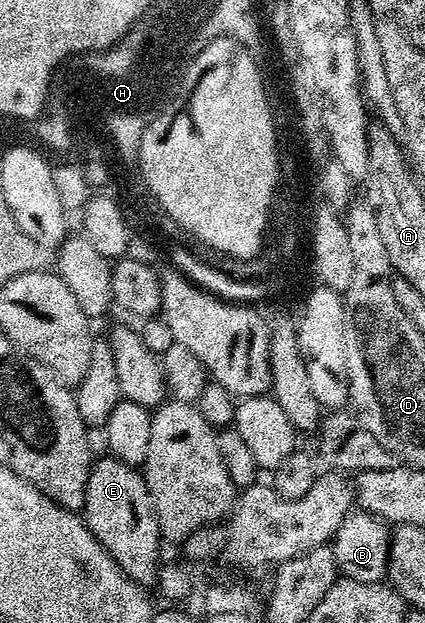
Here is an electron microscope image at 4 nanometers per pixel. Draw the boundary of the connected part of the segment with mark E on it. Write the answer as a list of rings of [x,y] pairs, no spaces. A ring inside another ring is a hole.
[[[112,458],[98,459],[93,465],[93,471],[87,478],[87,490],[85,491],[85,506],[83,519],[91,534],[102,546],[105,553],[121,568],[123,574],[127,574],[136,584],[149,586],[157,579],[159,563],[157,559],[161,556],[161,544],[163,537],[161,528],[157,525],[157,515],[151,502],[151,494],[145,485],[145,477],[140,471],[123,462]]]

